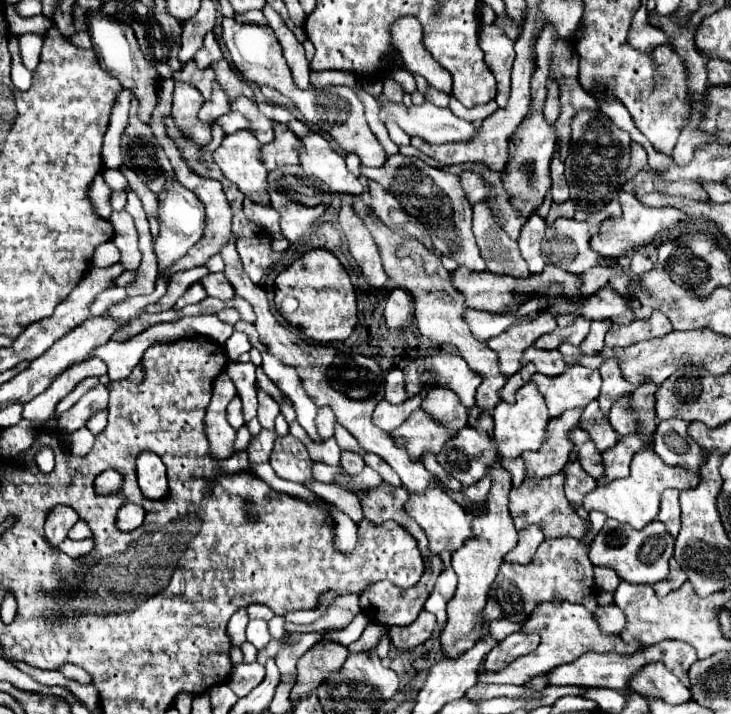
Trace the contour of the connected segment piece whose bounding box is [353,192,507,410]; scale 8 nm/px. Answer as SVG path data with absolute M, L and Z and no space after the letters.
M363 192L357 198L353 198L353 208L355 212L361 216L361 220L365 220L379 252L381 252L381 260L383 260L383 268L385 274L403 290L407 290L413 296L415 302L415 320L417 320L417 328L419 334L437 342L437 344L453 344L457 346L459 354L465 358L465 362L481 372L483 376L483 384L477 390L477 408L481 410L493 410L499 404L499 390L505 386L507 378L501 376L499 372L499 362L497 362L497 354L493 350L487 348L487 344L479 342L477 338L473 338L473 334L469 332L467 322L461 318L465 306L463 296L451 286L451 278L449 272L443 268L439 256L435 256L431 250L427 250L419 240L415 238L407 238L407 236L399 236L395 234L391 228L387 228L381 220L373 220L373 212L369 208L369 194Z

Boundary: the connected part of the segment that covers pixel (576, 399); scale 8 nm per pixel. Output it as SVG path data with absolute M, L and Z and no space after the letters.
M571 366L565 374L553 378L537 372L531 380L543 394L551 418L571 408L585 408L593 398L599 398L601 388L599 372L585 366Z

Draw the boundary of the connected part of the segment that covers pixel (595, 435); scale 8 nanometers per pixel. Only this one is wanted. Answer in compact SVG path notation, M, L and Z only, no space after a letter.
M593 400L593 402L583 410L579 426L581 426L587 434L591 434L591 438L593 438L593 442L595 442L595 446L597 446L599 452L605 452L605 450L609 450L609 446L615 446L615 444L617 444L617 438L619 438L619 436L617 436L617 432L611 428L607 416L599 410L597 400Z

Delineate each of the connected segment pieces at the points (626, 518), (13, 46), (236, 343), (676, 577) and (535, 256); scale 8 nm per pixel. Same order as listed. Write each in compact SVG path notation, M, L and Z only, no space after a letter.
M645 448L633 456L631 474L627 478L613 480L607 486L597 486L597 490L593 490L585 496L585 510L603 512L607 518L615 518L619 522L631 524L633 528L641 530L645 524L649 524L657 518L659 498L667 488L689 490L689 488L695 488L697 484L699 484L699 474L693 474L693 470L667 466L661 458L657 458L657 454L653 454L653 450Z
M15 36L9 40L9 52L11 52L11 79L17 90L26 91L31 87L33 72L22 63L19 42Z
M233 332L233 336L225 344L225 352L231 362L235 362L243 352L249 352L249 350L251 350L251 344L249 344L247 336L241 332Z
M671 558L671 562L669 562L669 576L665 578L665 580L661 580L661 582L657 582L653 588L655 588L655 592L657 592L657 596L665 596L665 594L669 594L669 592L673 592L673 590L677 590L685 580L687 580L687 576L685 576L685 572L681 570L681 566Z
M533 214L527 220L527 224L523 226L521 236L519 236L519 250L521 250L523 258L527 260L531 274L541 272L545 266L545 260L541 254L541 242L545 238L545 228L547 228L545 220L539 218L537 214Z

